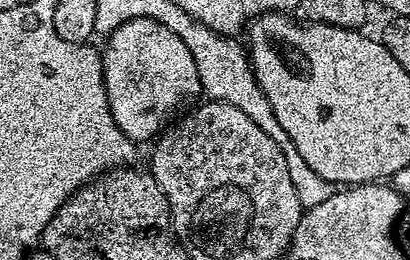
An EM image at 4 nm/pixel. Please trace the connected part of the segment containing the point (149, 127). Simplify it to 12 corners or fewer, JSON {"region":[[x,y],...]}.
{"region":[[122,22],[101,50],[115,123],[150,143],[203,94],[177,32]]}

